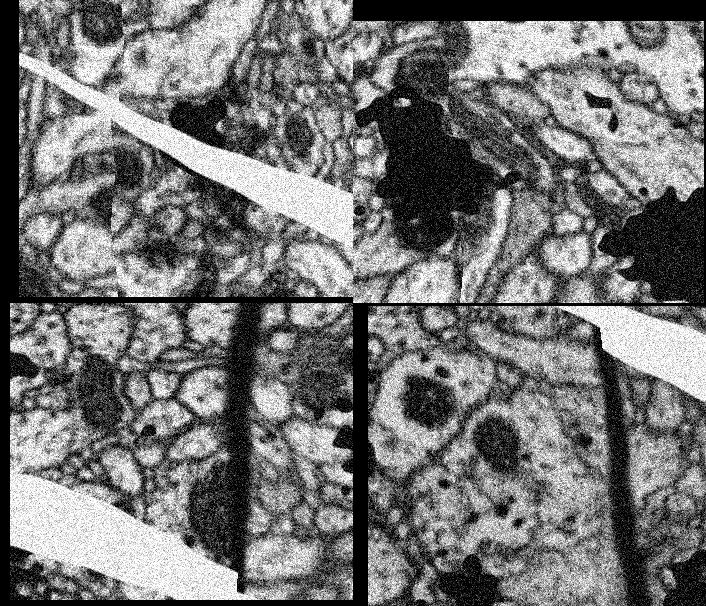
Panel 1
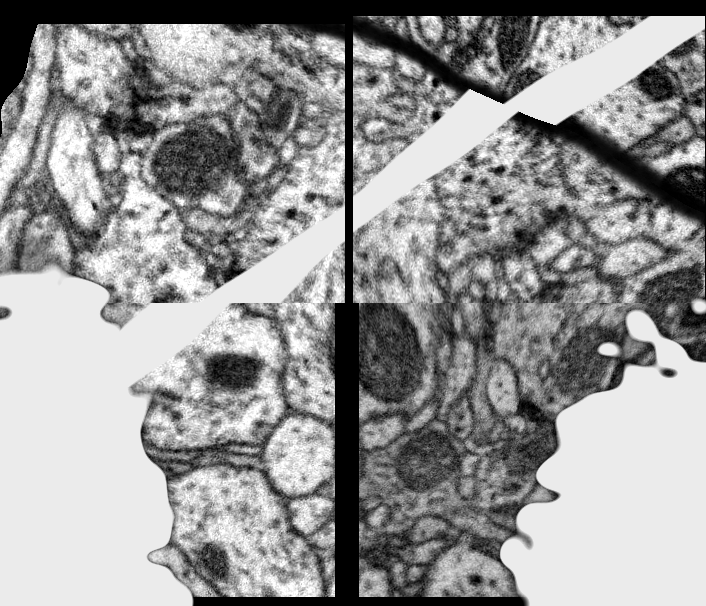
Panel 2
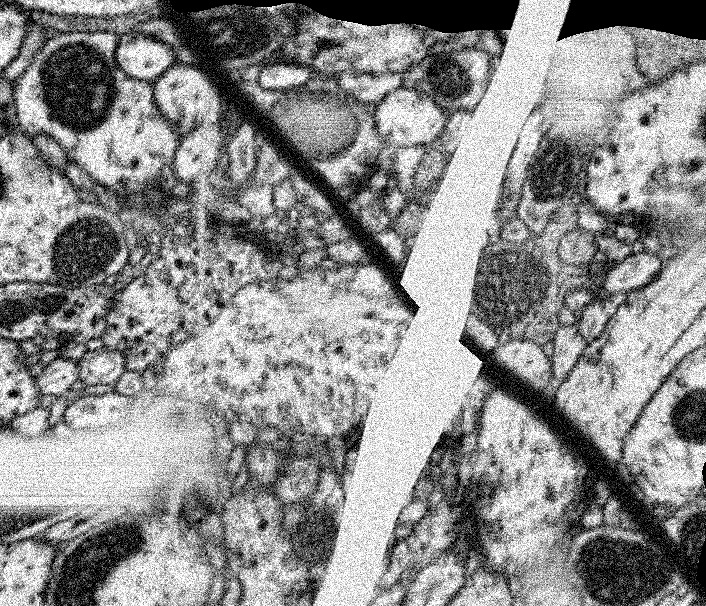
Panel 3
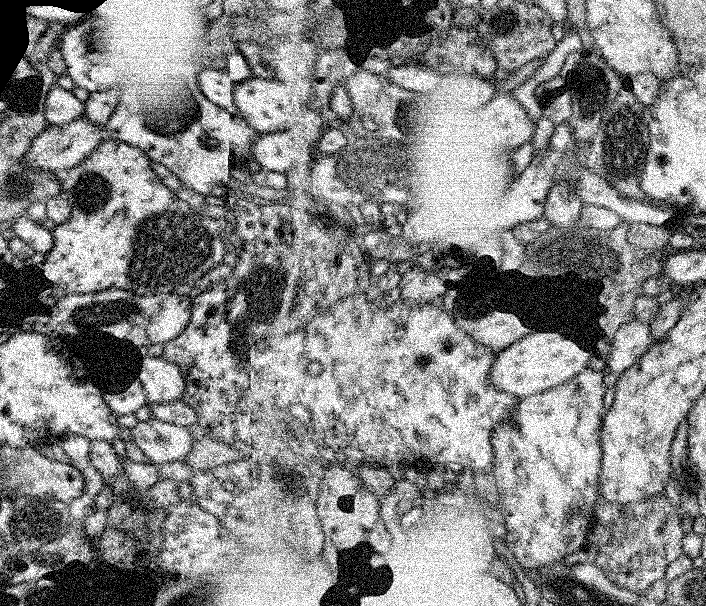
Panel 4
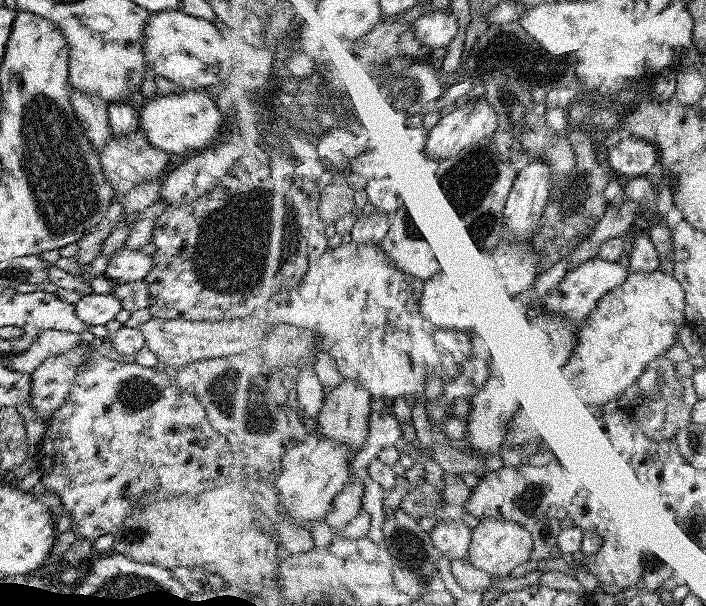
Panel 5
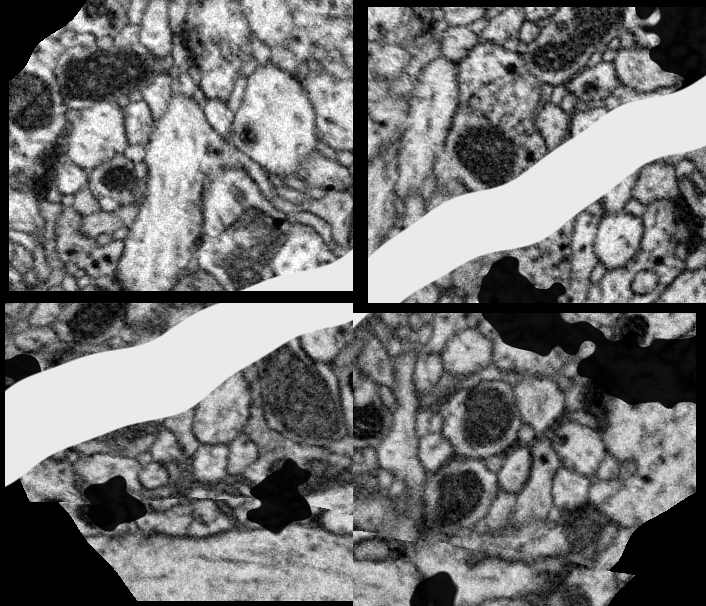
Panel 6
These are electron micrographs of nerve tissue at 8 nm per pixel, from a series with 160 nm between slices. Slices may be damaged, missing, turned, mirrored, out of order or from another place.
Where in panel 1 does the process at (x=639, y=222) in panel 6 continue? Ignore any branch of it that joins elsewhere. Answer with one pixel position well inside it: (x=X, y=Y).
(x=208, y=392)

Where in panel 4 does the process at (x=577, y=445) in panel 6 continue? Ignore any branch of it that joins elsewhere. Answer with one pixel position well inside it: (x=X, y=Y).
(x=412, y=76)

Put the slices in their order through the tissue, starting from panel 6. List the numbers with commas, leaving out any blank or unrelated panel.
6, 1, 5, 4, 3, 2

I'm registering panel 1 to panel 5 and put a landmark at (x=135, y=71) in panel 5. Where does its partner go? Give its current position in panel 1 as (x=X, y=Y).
(x=193, y=346)

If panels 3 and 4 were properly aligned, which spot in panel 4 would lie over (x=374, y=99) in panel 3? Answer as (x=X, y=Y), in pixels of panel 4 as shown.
(x=487, y=107)

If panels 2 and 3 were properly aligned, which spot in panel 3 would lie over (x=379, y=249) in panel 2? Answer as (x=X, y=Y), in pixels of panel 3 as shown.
(x=297, y=324)

